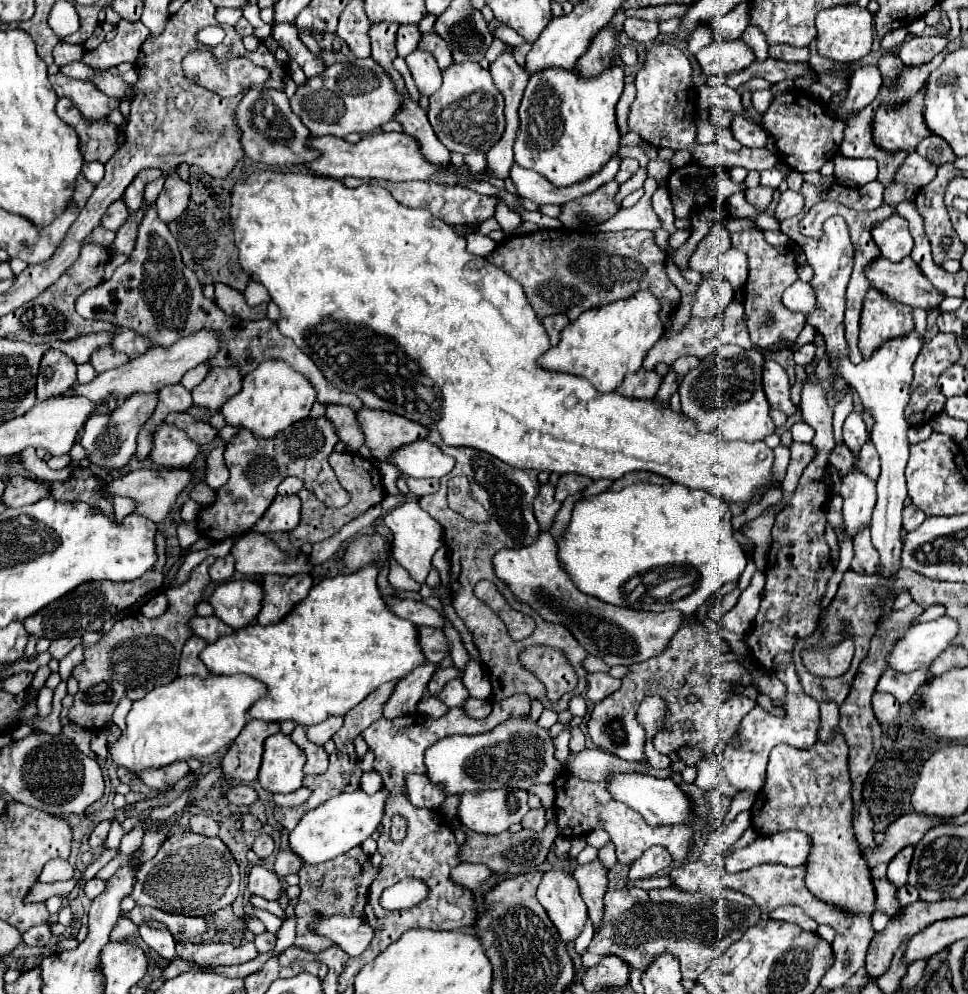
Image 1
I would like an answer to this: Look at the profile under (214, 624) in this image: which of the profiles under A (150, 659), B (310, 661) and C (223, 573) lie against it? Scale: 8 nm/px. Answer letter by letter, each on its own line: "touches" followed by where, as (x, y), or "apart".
A: touches (188, 625)
B: touches (221, 637)
C: apart

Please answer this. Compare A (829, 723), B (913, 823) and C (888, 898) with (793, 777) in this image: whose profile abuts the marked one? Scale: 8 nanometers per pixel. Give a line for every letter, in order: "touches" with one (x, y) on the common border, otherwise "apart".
A: touches (830, 738)
B: touches (866, 861)
C: touches (874, 894)

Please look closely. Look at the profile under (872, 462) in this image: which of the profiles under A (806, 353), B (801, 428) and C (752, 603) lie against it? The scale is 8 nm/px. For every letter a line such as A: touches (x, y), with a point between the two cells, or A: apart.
A: apart
B: apart
C: apart

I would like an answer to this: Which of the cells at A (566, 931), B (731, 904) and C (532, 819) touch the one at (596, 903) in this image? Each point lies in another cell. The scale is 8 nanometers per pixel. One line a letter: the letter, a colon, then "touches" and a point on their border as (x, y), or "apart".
A: touches (580, 894)
B: touches (603, 908)
C: apart

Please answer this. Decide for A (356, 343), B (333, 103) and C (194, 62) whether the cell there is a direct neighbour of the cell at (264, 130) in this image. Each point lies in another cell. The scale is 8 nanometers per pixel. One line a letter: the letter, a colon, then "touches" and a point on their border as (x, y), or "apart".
A: touches (283, 168)
B: touches (299, 117)
C: touches (251, 87)

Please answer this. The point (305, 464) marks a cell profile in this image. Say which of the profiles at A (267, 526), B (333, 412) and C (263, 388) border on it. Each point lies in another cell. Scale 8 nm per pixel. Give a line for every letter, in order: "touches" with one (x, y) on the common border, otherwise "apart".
A: touches (264, 513)
B: touches (333, 426)
C: touches (273, 437)

